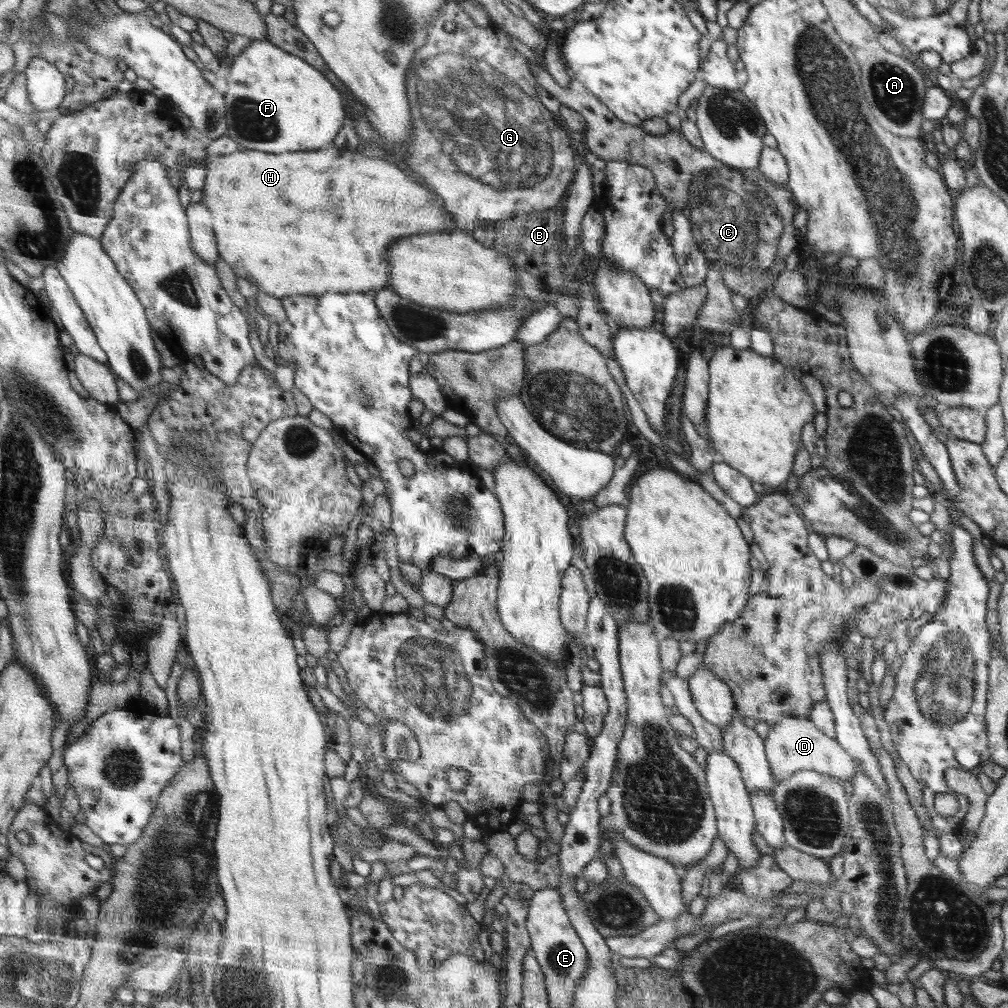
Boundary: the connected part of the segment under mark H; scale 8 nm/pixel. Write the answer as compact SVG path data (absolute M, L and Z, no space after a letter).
M320 148L320 152L282 152L282 154L244 150L212 160L207 173L202 202L214 214L216 232L220 234L218 240L220 240L220 250L222 250L221 258L224 258L230 266L234 266L237 277L240 276L253 282L262 293L280 299L284 296L321 295L326 292L376 292L388 287L386 286L388 282L386 250L396 238L410 236L410 234L422 234L422 232L451 232L456 229L454 220L450 220L451 214L446 212L443 205L440 204L442 200L438 200L440 196L430 192L428 188L422 188L420 183L410 178L406 172L386 160L366 158L356 152L342 154L338 148Z

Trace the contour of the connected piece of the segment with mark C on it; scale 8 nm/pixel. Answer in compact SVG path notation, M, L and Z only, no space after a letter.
M534 63L531 66L531 73L540 86L558 99L561 105L572 108L586 120L587 130L584 132L584 137L590 156L601 158L606 163L628 161L630 164L652 168L652 172L655 173L656 187L664 198L672 202L675 209L684 214L690 222L696 245L708 259L708 265L716 267L725 275L724 284L731 293L740 293L749 300L753 296L760 296L760 293L764 296L764 292L769 294L772 292L776 279L784 269L787 269L787 255L796 247L798 229L794 228L792 220L798 212L798 203L791 189L772 182L758 168L741 170L724 164L723 161L710 156L705 151L696 149L677 131L669 130L666 135L655 137L648 135L640 125L634 126L618 121L618 118L615 118L614 114L578 80L574 79L568 88L562 88L553 80L550 73Z

